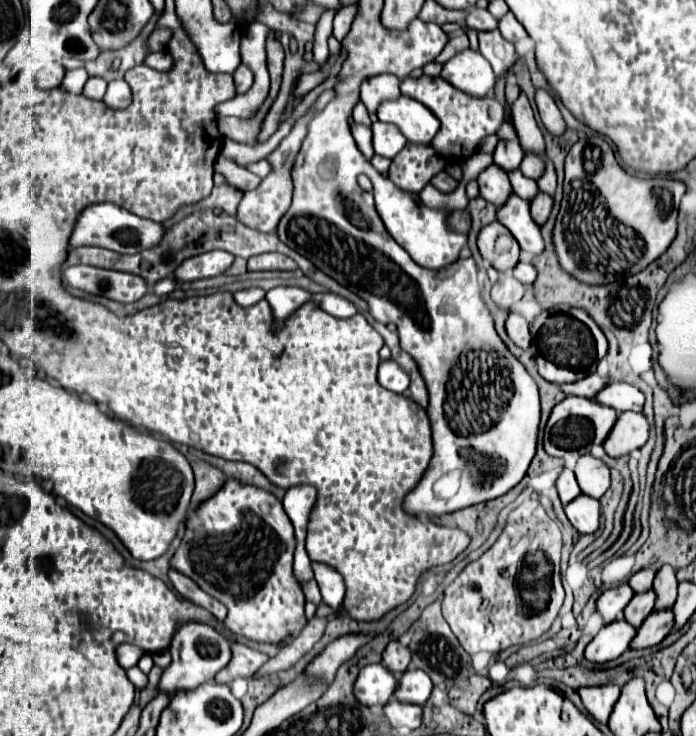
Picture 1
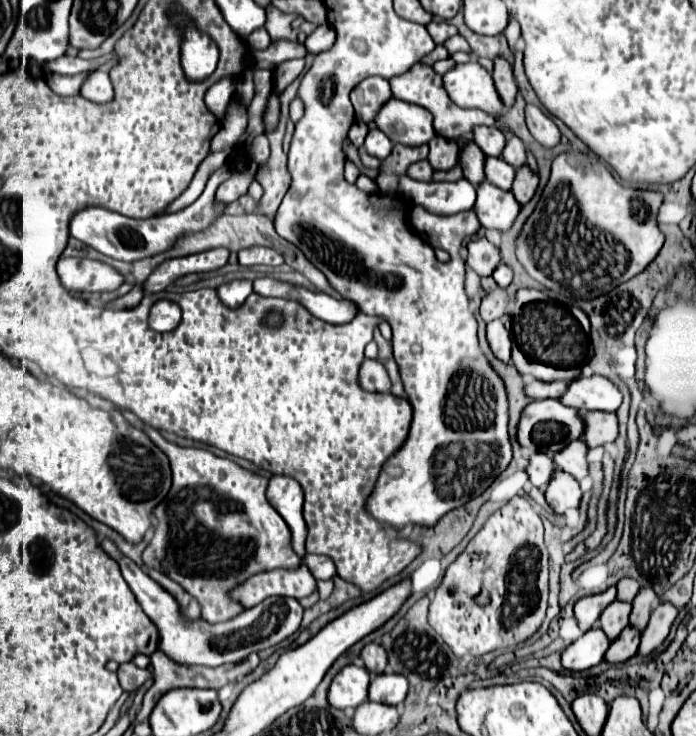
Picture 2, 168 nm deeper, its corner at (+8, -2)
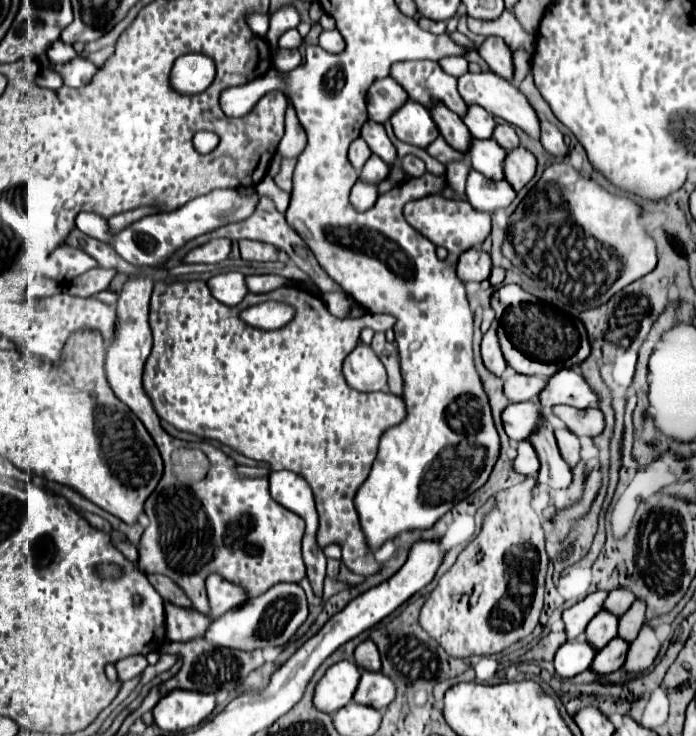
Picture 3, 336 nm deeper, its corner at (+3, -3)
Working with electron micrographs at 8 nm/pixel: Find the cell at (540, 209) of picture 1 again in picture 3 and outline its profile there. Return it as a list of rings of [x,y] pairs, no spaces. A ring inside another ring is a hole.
[[[517,146],[513,150],[507,152],[505,160],[503,160],[503,174],[505,174],[505,180],[515,188],[519,190],[521,186],[525,186],[533,174],[535,174],[535,156],[525,150],[523,146]]]

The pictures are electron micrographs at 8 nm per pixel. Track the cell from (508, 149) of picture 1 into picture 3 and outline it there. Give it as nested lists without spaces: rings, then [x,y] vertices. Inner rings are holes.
[[[471,104],[467,106],[467,112],[463,116],[465,126],[469,128],[473,138],[491,138],[493,136],[493,116],[489,112],[485,112],[485,108]]]

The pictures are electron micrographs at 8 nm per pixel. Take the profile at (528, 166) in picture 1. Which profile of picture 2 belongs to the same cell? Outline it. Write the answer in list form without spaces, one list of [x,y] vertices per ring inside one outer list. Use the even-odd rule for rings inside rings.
[[[510,137],[506,147],[504,147],[504,161],[510,163],[514,169],[520,169],[526,165],[526,151],[524,151],[524,143],[518,137]]]

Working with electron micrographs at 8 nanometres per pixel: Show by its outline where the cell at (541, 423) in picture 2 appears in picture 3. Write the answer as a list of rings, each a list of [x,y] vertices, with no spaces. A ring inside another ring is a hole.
[[[535,402],[509,404],[501,414],[503,430],[511,440],[527,440],[529,432],[533,432],[541,416],[543,416],[541,404],[535,404]]]

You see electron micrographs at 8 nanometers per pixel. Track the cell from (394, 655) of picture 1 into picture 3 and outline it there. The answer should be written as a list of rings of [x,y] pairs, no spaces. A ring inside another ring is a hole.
[[[371,640],[361,642],[361,644],[355,648],[353,656],[355,656],[355,664],[357,664],[359,668],[363,668],[363,670],[373,670],[373,672],[381,670],[379,652],[377,652],[377,646],[375,646]]]

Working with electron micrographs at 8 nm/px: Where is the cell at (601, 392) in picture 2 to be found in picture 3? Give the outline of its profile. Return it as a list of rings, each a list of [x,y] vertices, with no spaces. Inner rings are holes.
[[[563,368],[547,380],[545,388],[539,394],[539,402],[543,408],[551,408],[557,404],[589,408],[597,406],[599,398],[591,392],[587,382],[575,368]]]

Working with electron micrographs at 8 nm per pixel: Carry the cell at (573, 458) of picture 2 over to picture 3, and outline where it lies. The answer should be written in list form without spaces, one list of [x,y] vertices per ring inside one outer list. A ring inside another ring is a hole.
[[[555,428],[555,438],[557,438],[559,452],[567,460],[567,464],[569,466],[577,464],[579,462],[579,450],[581,450],[577,436],[573,436],[573,432],[569,432],[567,428]]]

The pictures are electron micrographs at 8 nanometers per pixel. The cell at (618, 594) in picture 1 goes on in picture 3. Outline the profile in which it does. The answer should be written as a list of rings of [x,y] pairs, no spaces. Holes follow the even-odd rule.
[[[593,592],[581,602],[573,604],[563,612],[563,622],[565,622],[565,634],[567,638],[577,638],[579,634],[585,632],[585,624],[601,610],[601,604],[605,600],[607,592]]]

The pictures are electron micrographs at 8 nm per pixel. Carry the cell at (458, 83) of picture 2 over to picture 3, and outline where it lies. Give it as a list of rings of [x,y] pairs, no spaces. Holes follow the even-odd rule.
[[[467,72],[459,78],[459,94],[467,104],[481,104],[495,118],[501,118],[513,126],[519,126],[527,136],[531,136],[533,140],[539,140],[539,134],[541,134],[539,116],[537,116],[535,108],[529,104],[527,96],[519,88],[515,88],[509,80],[505,80],[493,72],[479,72],[479,74]]]

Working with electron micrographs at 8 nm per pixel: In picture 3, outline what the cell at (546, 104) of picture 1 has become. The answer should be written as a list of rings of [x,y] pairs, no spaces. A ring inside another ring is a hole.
[[[541,118],[541,144],[553,156],[567,156],[569,152],[567,144],[563,142],[563,134],[557,130],[557,126],[553,126],[545,118]]]

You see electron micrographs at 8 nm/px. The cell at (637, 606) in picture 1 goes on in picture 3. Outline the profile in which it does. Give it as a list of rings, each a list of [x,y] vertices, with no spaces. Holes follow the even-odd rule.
[[[601,610],[587,624],[585,636],[587,636],[587,642],[595,650],[601,650],[609,640],[613,640],[617,636],[617,616],[609,616],[609,612]]]

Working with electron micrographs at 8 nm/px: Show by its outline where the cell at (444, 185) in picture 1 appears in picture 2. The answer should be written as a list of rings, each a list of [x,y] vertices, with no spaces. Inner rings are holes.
[[[428,161],[414,163],[414,165],[408,169],[408,177],[416,179],[416,181],[424,181],[424,183],[430,183],[430,181],[432,181],[432,173],[434,173],[434,169],[430,167]]]

